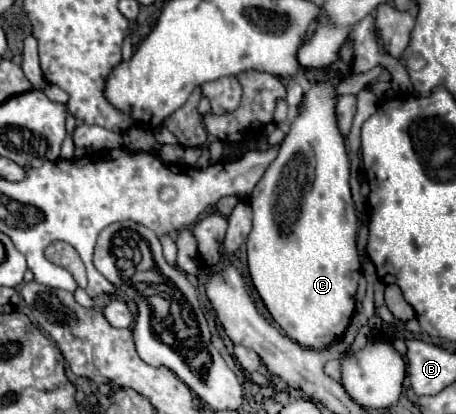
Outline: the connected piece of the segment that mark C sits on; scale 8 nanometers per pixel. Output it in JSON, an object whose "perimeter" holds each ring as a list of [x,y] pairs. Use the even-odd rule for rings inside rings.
{"perimeter":[[[316,83],[306,93],[302,113],[292,123],[278,157],[250,195],[254,225],[246,242],[247,264],[258,295],[284,333],[302,347],[322,349],[344,335],[354,313],[354,295],[362,267],[356,251],[358,219],[350,195],[350,163],[344,137],[336,131],[336,95],[328,83]]]}

